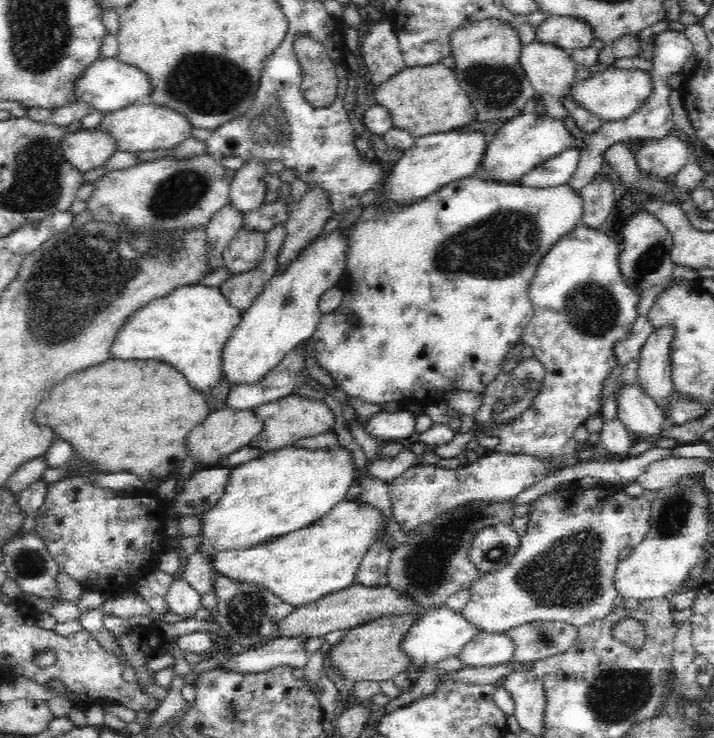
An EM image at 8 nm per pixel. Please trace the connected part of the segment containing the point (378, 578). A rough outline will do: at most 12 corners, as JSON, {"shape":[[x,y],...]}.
{"shape":[[372,546],[355,574],[355,584],[388,585],[392,548]]}

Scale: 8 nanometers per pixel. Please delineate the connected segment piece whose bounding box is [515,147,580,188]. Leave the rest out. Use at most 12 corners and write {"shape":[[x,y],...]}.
{"shape":[[564,150],[515,180],[523,187],[568,184],[580,158]]}

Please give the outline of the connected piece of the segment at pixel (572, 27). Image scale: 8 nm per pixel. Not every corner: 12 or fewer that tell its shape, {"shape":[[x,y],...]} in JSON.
{"shape":[[549,15],[536,41],[566,51],[590,47],[593,27],[574,16]]}

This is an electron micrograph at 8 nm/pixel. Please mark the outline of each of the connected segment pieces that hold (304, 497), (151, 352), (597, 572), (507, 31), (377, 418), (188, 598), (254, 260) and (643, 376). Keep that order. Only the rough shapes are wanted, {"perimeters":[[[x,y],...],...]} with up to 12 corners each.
{"perimeters":[[[288,447],[232,467],[199,552],[284,536],[346,499],[352,454]],[[218,287],[133,312],[118,360],[166,360],[211,392],[241,312]],[[605,483],[531,502],[513,559],[469,588],[479,632],[590,624],[650,503]],[[496,17],[451,30],[474,122],[508,123],[536,93],[520,35]],[[380,411],[365,424],[379,443],[417,436],[416,416]],[[182,571],[172,575],[165,599],[168,612],[194,618],[201,596]],[[243,225],[222,262],[231,276],[264,260],[265,233]],[[672,325],[652,330],[640,350],[637,383],[666,417]]]}

